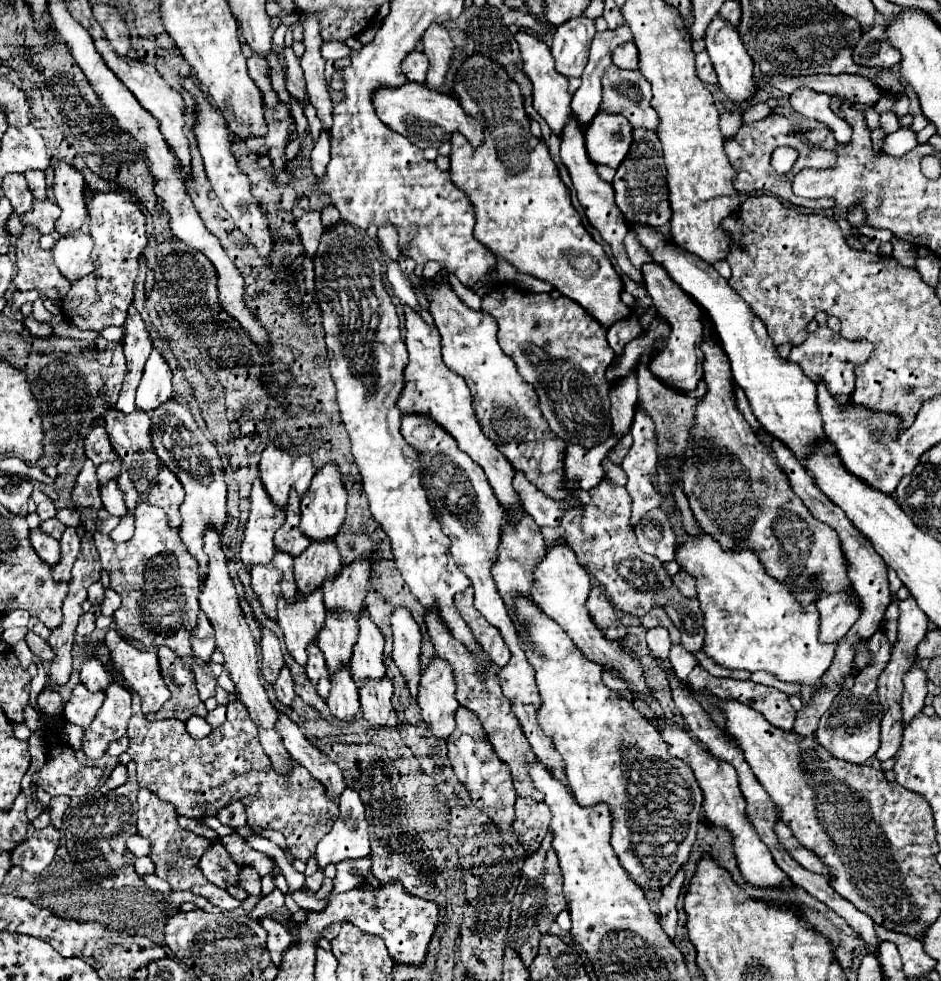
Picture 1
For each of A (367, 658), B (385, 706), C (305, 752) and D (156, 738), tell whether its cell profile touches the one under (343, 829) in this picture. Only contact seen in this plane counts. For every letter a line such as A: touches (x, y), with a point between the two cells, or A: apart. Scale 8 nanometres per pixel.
A: apart
B: apart
C: touches (341, 791)
D: touches (330, 828)

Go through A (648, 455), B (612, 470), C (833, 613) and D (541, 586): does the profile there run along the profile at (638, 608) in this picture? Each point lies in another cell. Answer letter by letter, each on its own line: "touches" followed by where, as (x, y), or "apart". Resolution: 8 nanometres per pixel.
A: touches (630, 507)
B: touches (614, 482)
C: apart
D: touches (575, 553)

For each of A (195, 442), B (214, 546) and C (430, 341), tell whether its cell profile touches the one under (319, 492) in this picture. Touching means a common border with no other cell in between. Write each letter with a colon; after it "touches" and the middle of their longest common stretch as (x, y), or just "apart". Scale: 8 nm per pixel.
A: apart
B: apart
C: apart

